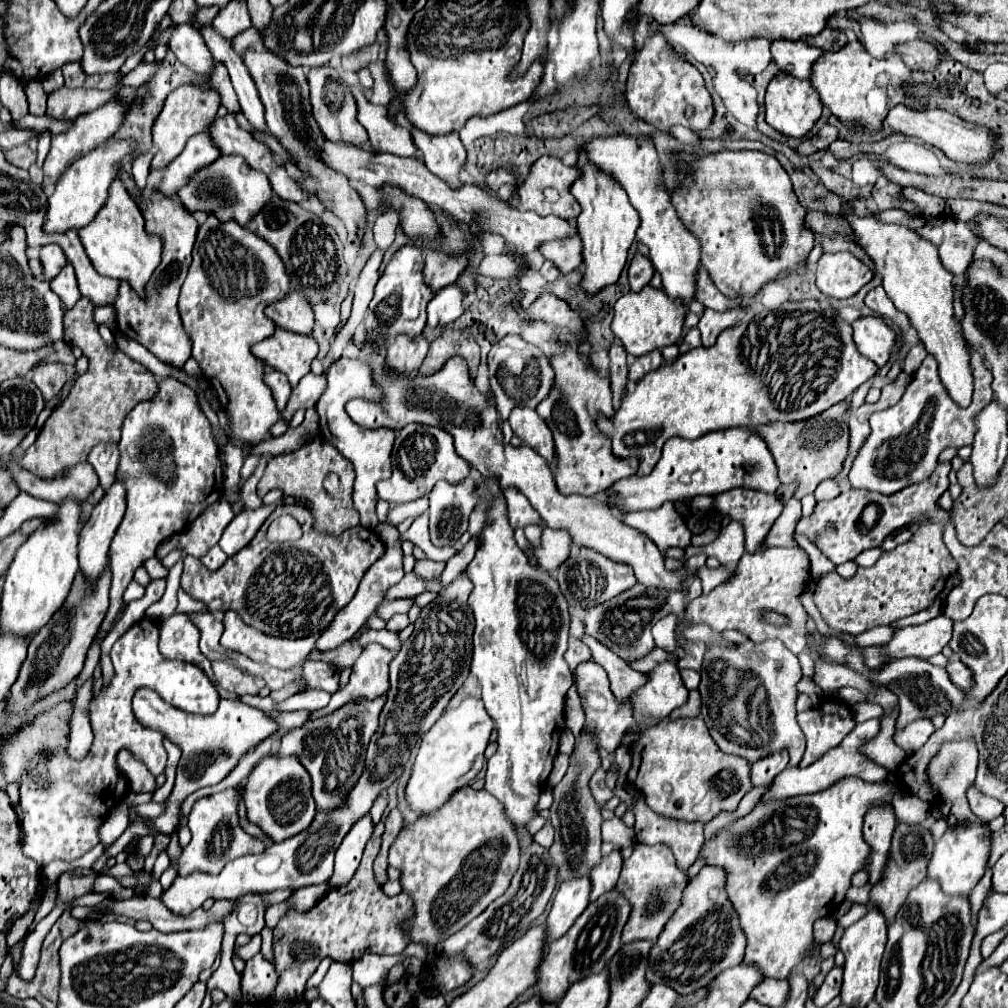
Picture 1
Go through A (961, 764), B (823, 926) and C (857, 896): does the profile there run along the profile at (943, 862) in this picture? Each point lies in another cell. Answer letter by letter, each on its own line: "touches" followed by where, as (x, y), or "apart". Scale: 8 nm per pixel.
A: touches (970, 824)
B: apart
C: apart

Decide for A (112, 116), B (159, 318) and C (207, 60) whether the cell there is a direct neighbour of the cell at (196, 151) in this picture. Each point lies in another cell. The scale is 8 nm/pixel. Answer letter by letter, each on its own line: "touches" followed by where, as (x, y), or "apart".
A: apart
B: touches (164, 195)
C: apart

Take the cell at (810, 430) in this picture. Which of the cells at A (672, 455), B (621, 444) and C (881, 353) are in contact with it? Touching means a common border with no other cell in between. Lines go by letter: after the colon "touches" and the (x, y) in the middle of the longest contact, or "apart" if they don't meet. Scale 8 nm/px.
A: touches (769, 451)
B: touches (798, 420)
C: apart

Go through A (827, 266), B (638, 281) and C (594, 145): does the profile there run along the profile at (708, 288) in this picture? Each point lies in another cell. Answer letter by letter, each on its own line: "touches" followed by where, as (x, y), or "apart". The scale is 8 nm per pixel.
A: apart
B: apart
C: touches (694, 283)

